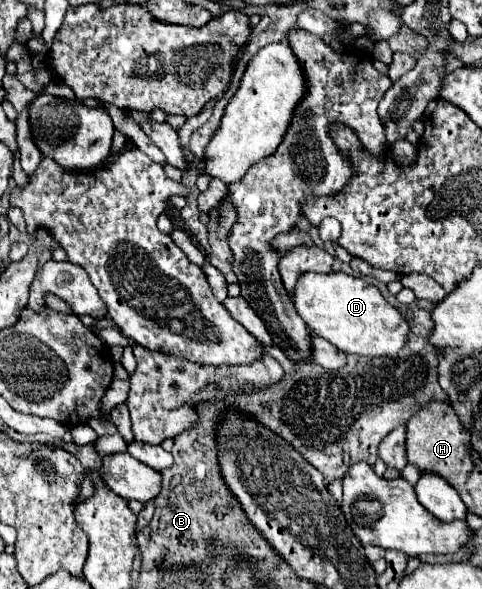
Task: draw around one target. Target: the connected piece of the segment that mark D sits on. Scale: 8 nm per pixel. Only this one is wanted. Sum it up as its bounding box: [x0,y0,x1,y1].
[294,274,410,356]

